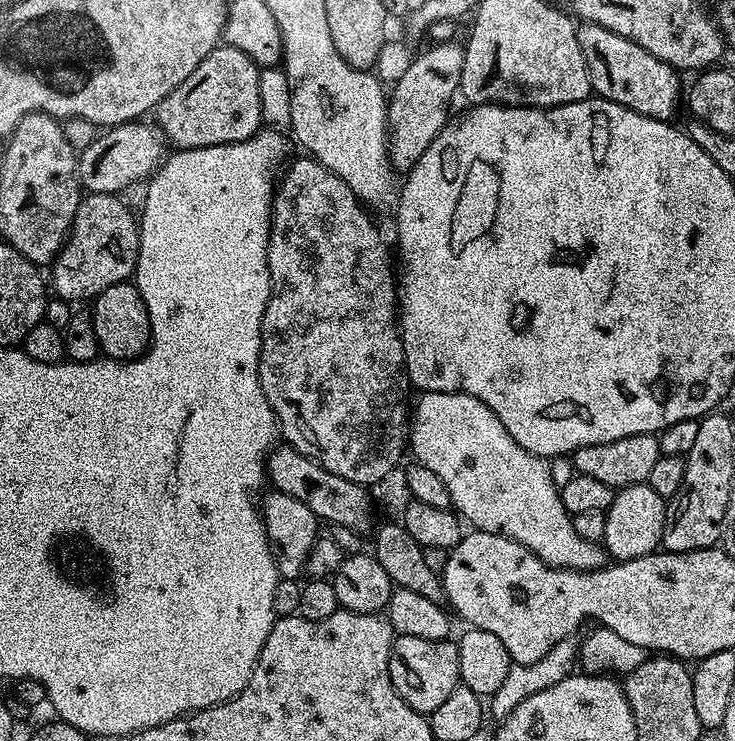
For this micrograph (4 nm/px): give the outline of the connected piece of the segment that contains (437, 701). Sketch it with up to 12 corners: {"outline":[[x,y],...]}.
{"outline":[[396,636],[390,682],[431,714],[461,687],[456,640]]}

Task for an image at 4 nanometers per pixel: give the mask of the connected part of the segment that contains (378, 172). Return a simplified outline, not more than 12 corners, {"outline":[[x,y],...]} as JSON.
{"outline":[[278,22],[292,132],[391,205],[388,101],[322,28]]}

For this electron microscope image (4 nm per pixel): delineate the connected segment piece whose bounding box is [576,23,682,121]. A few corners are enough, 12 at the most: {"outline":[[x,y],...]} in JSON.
{"outline":[[581,23],[592,91],[655,120],[682,104],[681,73]]}

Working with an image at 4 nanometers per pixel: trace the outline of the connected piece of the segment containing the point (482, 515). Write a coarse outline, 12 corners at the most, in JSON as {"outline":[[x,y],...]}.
{"outline":[[426,392],[410,452],[473,529],[603,568],[550,466],[465,392]]}

